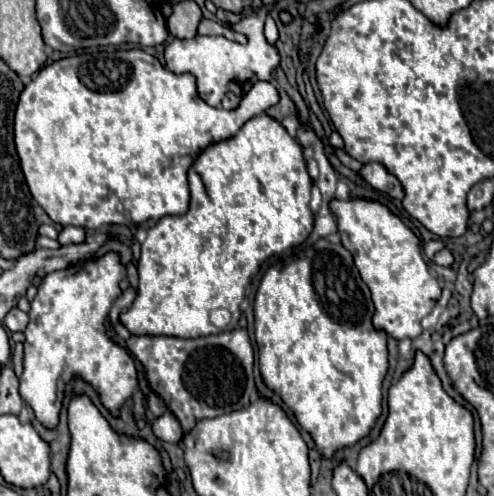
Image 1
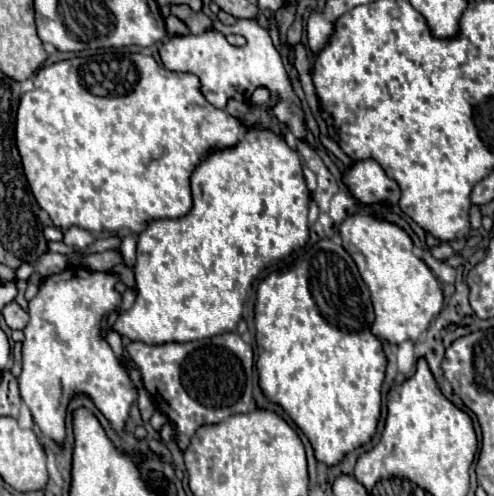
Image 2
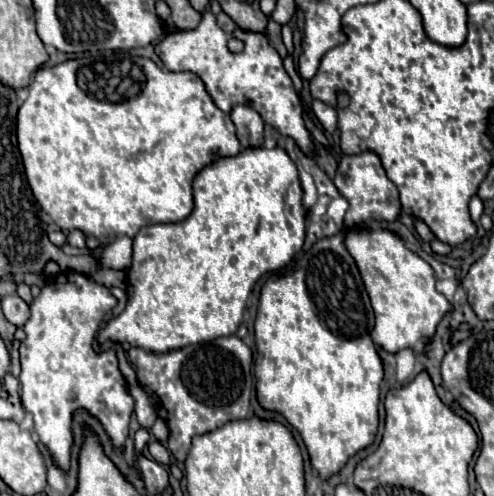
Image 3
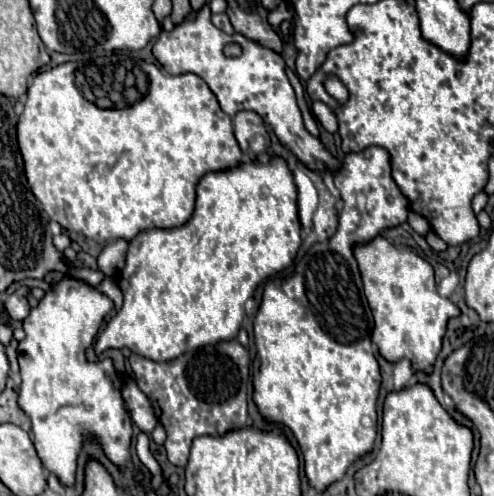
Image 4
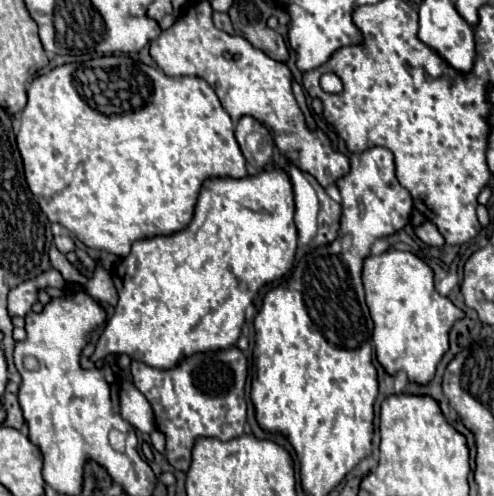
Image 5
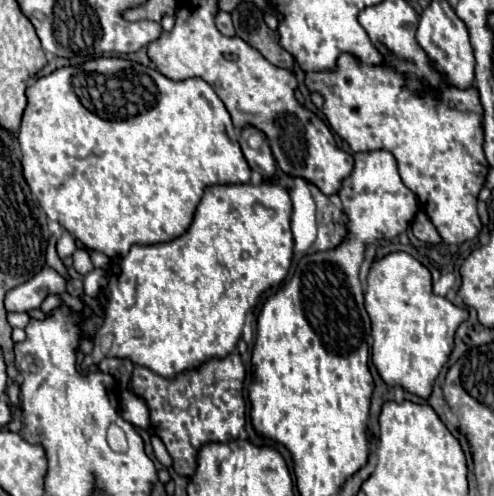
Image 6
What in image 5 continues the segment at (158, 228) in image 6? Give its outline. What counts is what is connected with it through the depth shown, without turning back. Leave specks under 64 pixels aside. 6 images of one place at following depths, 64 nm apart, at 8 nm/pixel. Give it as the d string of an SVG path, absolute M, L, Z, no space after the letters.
M104 56L92 60L92 66L82 64L64 64L54 70L50 70L44 76L34 78L34 82L28 88L28 104L20 118L20 132L18 132L18 150L24 162L24 174L28 180L30 192L36 196L36 202L40 204L42 212L48 216L50 222L58 222L64 228L68 228L80 242L84 242L88 248L104 250L110 254L116 254L120 258L128 256L132 242L146 240L154 236L170 236L174 232L184 230L190 220L192 212L202 188L202 182L208 178L246 178L246 160L240 152L240 146L234 138L232 120L228 112L222 108L216 92L212 86L198 78L198 76L184 76L184 78L170 78L162 70L140 64L130 60L128 56Z

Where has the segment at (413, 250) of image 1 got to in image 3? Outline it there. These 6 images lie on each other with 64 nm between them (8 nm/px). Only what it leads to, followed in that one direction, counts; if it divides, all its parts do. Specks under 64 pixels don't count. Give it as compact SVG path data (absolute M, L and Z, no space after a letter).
M370 228L352 230L346 236L346 248L348 248L348 252L352 254L352 258L358 264L364 288L366 288L366 292L370 296L370 304L372 304L372 310L374 310L374 316L376 316L376 326L374 326L374 330L370 334L374 344L378 344L382 350L386 350L390 354L396 354L396 352L400 352L404 348L414 348L420 338L424 338L426 342L432 340L440 320L448 312L452 312L452 304L434 286L436 278L434 278L432 266L428 262L424 262L418 254L410 252L404 246L404 242L400 238L396 238L388 230L370 230Z

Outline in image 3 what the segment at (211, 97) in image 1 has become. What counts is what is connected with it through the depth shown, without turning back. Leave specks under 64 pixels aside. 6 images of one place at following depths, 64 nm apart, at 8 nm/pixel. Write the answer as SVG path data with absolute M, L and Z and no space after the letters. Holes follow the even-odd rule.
M204 10L202 20L194 30L174 30L174 32L166 34L156 44L154 50L170 72L190 70L190 72L198 74L204 80L208 94L212 96L214 104L220 110L230 112L236 104L246 104L246 106L254 108L264 118L266 124L274 126L280 134L290 136L306 156L316 154L312 136L306 130L304 120L302 120L302 108L300 108L300 100L294 92L292 80L282 66L280 54L270 46L270 42L264 34L256 34L256 32L244 34L239 28L234 30L234 34L226 34L216 24L214 14L210 10ZM230 36L244 40L244 50L240 54L228 52L227 44Z

